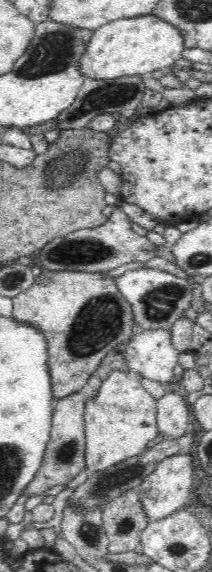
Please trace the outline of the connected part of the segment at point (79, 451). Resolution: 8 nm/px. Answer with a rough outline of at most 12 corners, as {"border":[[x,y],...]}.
{"border":[[82,401],[52,405],[41,465],[21,496],[41,496],[85,469]]}

